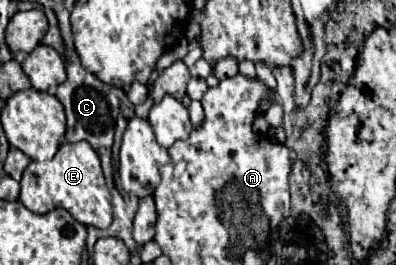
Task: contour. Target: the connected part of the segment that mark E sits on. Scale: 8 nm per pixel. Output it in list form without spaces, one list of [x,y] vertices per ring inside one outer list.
[[[64,142],[52,160],[30,162],[22,174],[20,186],[20,202],[34,214],[46,214],[54,208],[64,208],[86,226],[108,228],[112,222],[110,192],[100,168],[100,158],[88,142]]]

